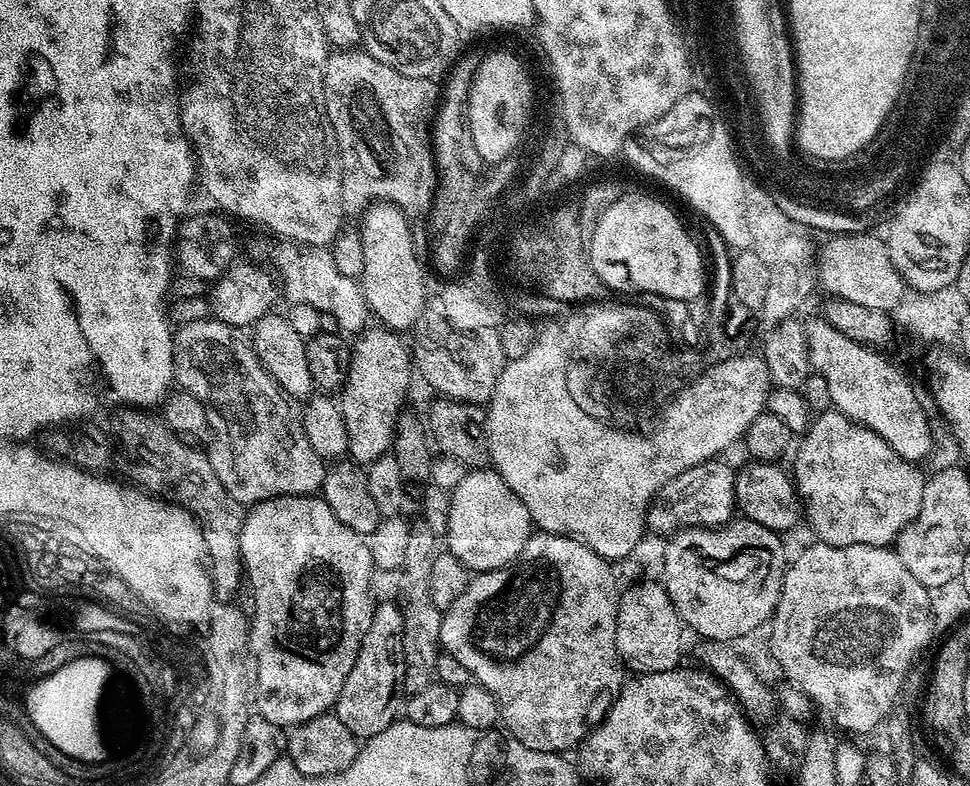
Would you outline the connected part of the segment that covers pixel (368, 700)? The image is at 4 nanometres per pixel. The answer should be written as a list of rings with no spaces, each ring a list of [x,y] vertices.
[[[396,602],[377,603],[372,610],[370,630],[366,630],[366,638],[362,638],[358,658],[354,658],[354,666],[342,686],[342,694],[338,694],[336,699],[334,715],[357,738],[382,734],[386,726],[398,719],[402,704],[396,698],[399,694],[401,696],[403,687],[403,610]]]

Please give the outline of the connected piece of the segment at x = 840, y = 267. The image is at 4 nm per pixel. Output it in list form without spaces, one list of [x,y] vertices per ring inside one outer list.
[[[867,230],[833,235],[826,240],[816,257],[819,287],[824,287],[829,297],[837,296],[846,302],[858,302],[858,306],[870,306],[870,310],[891,313],[892,307],[906,296],[906,285],[890,258],[887,243]]]

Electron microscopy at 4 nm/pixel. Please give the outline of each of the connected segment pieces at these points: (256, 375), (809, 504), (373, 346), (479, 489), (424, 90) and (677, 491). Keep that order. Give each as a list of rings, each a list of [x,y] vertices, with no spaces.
[[[207,318],[208,320],[188,320],[181,328],[175,329],[172,338],[172,371],[174,380],[183,391],[198,400],[205,408],[206,422],[208,423],[208,432],[212,445],[207,445],[206,451],[208,461],[214,470],[214,474],[218,474],[218,482],[222,482],[222,486],[226,486],[226,490],[230,494],[230,498],[234,498],[240,504],[251,506],[260,504],[264,500],[269,500],[275,496],[291,496],[293,494],[316,494],[324,487],[324,473],[326,471],[325,461],[321,460],[320,455],[314,450],[314,446],[310,446],[310,438],[306,438],[304,433],[304,425],[301,417],[292,413],[289,397],[280,391],[280,387],[273,382],[270,374],[262,366],[262,362],[256,357],[256,351],[252,349],[251,339],[239,327],[227,325],[222,320],[215,318]]]
[[[835,410],[822,411],[809,423],[803,433],[804,441],[792,460],[790,475],[796,481],[796,493],[802,501],[806,524],[812,527],[817,541],[830,546],[878,546],[895,545],[899,532],[918,518],[922,508],[925,473],[920,473],[915,463],[902,458],[874,430],[854,422]]]
[[[369,326],[355,337],[356,345],[350,348],[348,361],[348,378],[338,393],[338,403],[342,422],[346,422],[348,435],[348,456],[361,466],[373,464],[380,456],[389,455],[393,447],[396,432],[396,421],[404,407],[404,399],[408,396],[408,383],[414,379],[413,358],[407,343],[399,340],[393,329],[383,326]]]
[[[481,466],[465,471],[461,481],[451,488],[448,501],[450,514],[446,548],[469,573],[507,568],[519,558],[526,542],[534,535],[530,510],[526,510],[522,498],[518,498],[499,472],[491,467]]]
[[[336,50],[329,55],[324,67],[324,101],[332,134],[336,138],[338,163],[343,169],[340,173],[340,193],[345,213],[359,213],[369,202],[393,204],[409,218],[424,218],[431,213],[438,183],[432,125],[441,99],[442,88],[435,79],[398,74],[398,70],[378,62],[378,58],[366,50]]]
[[[723,459],[707,460],[698,466],[690,466],[682,474],[678,474],[665,488],[656,493],[652,505],[648,507],[647,527],[656,532],[671,534],[679,532],[682,528],[719,528],[721,524],[733,519],[737,511],[736,505],[736,472],[728,464],[723,464]]]

